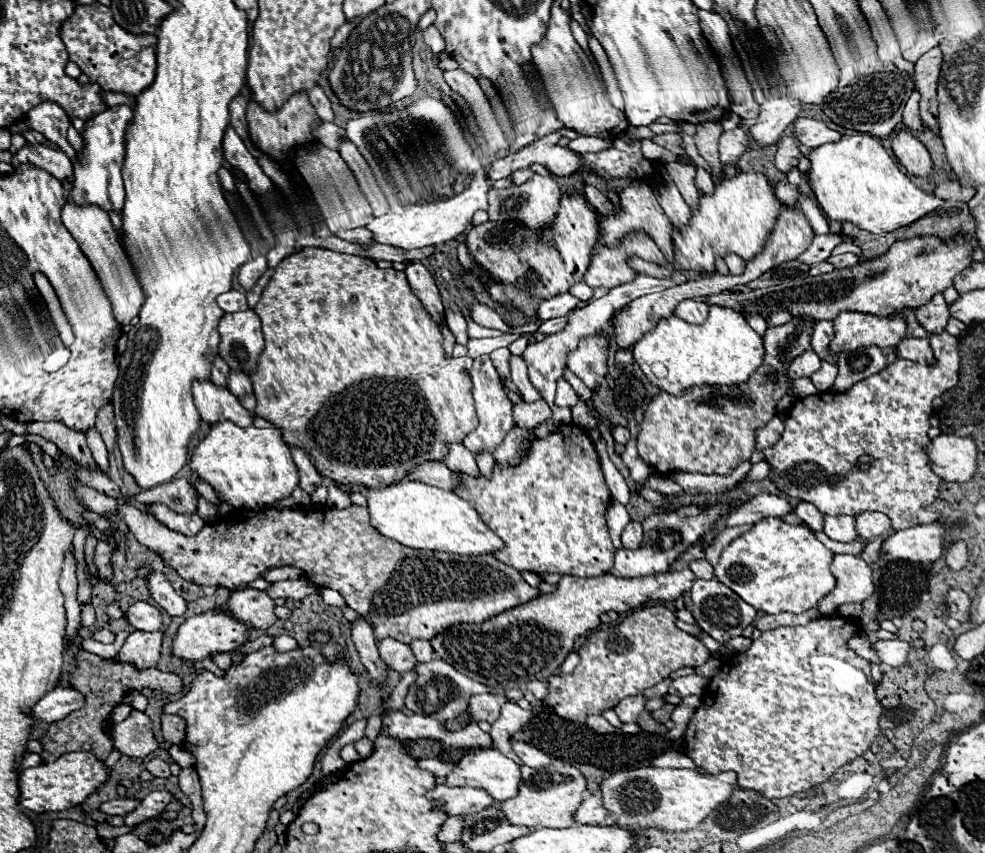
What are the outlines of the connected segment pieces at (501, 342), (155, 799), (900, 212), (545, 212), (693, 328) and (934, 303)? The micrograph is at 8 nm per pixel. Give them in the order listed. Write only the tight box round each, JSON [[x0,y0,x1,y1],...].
[[468,329,528,357],[124,791,174,827],[808,133,942,233],[488,173,560,231],[632,305,764,395],[916,293,950,333]]

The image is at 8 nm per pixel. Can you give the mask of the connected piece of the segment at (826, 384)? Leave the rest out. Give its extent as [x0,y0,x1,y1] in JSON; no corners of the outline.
[810,361,838,393]

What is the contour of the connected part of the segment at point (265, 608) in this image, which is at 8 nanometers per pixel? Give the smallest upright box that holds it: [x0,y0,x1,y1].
[222,589,276,629]

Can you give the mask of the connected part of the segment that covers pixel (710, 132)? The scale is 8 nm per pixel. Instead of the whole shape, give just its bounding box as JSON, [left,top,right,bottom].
[694,121,726,179]

